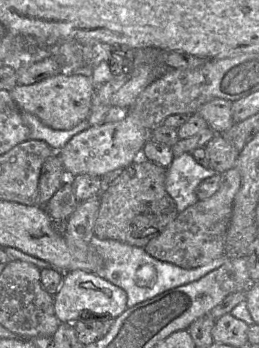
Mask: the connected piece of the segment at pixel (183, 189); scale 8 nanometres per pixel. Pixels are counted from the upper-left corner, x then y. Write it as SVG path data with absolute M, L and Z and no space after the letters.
M191 153L174 157L167 168L165 188L173 198L178 213L199 200L196 195L198 185L215 173L213 169L205 168L197 163Z

